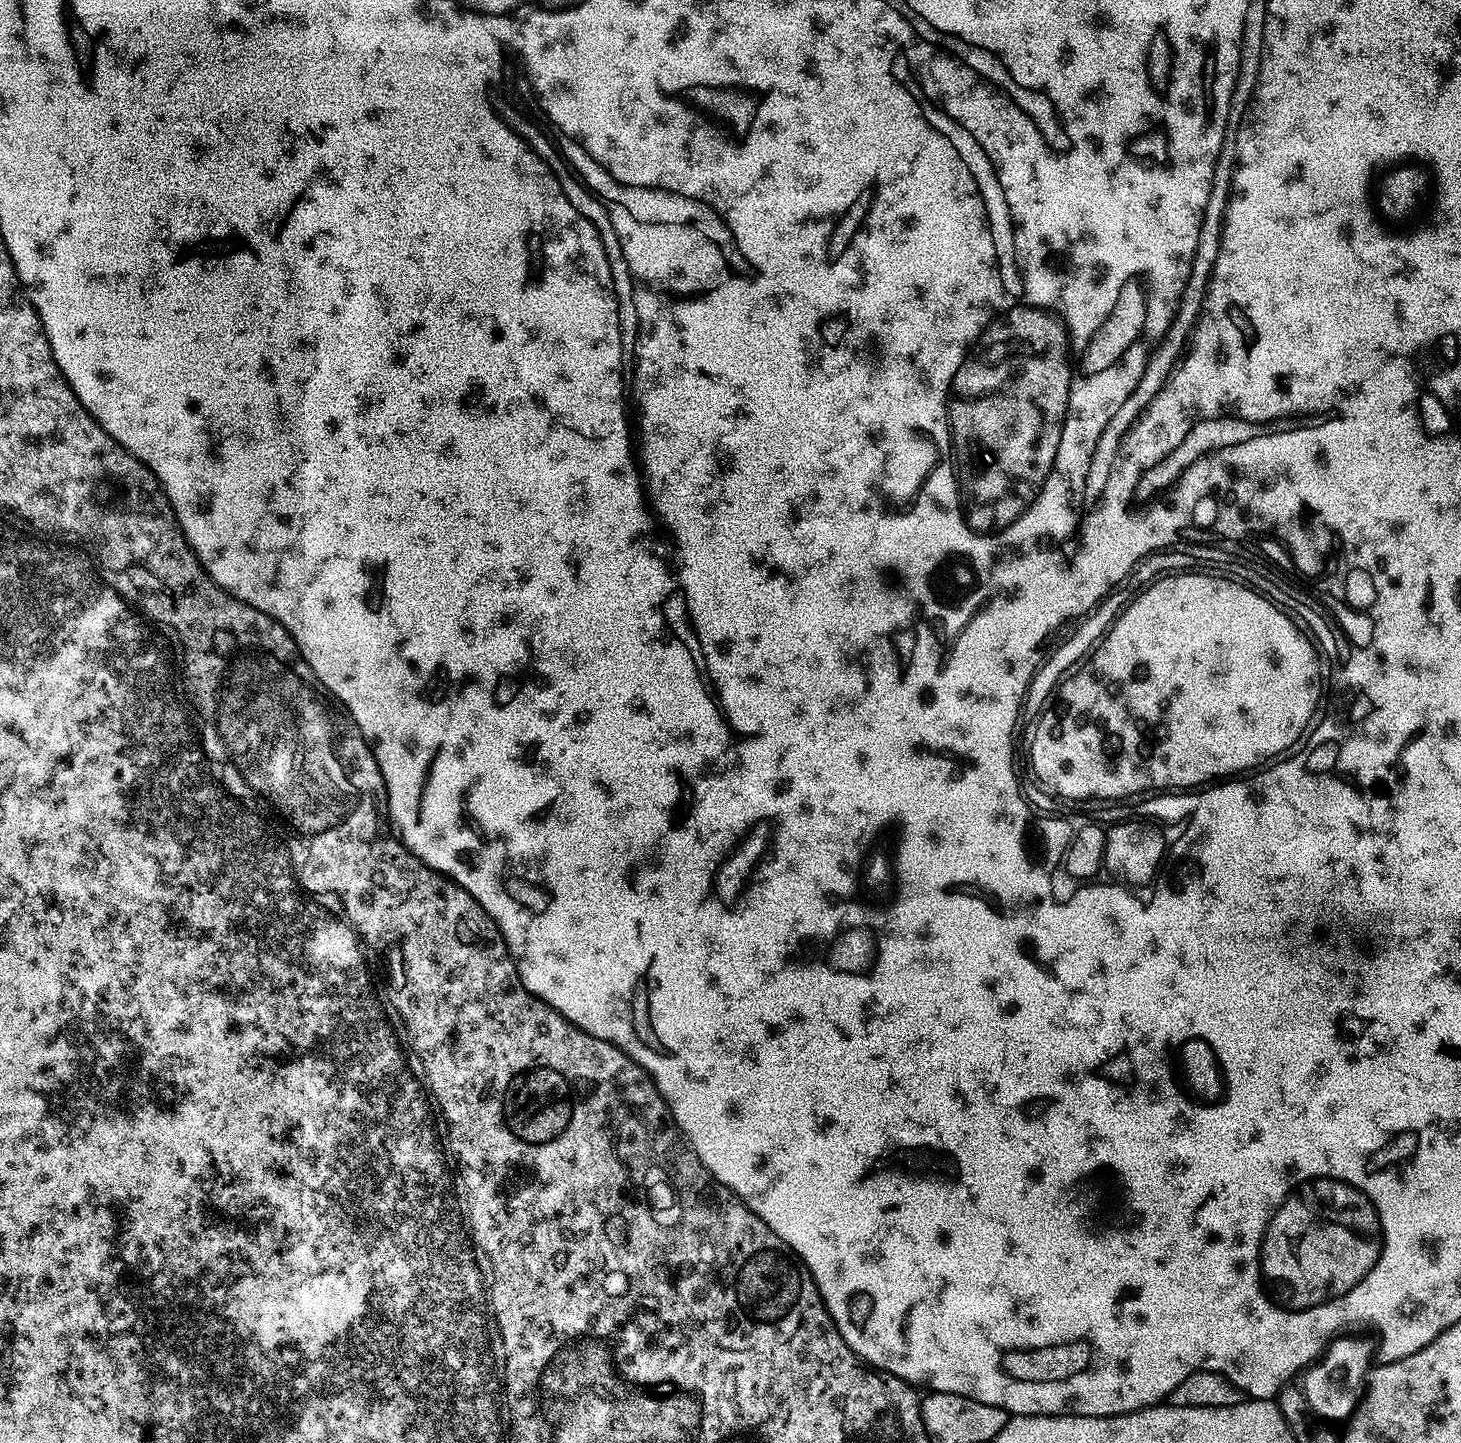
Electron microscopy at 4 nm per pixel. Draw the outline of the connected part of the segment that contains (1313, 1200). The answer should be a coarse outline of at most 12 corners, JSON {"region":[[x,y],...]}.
{"region":[[1288,1184],[1256,1244],[1268,1308],[1348,1300],[1384,1260],[1368,1188]]}

